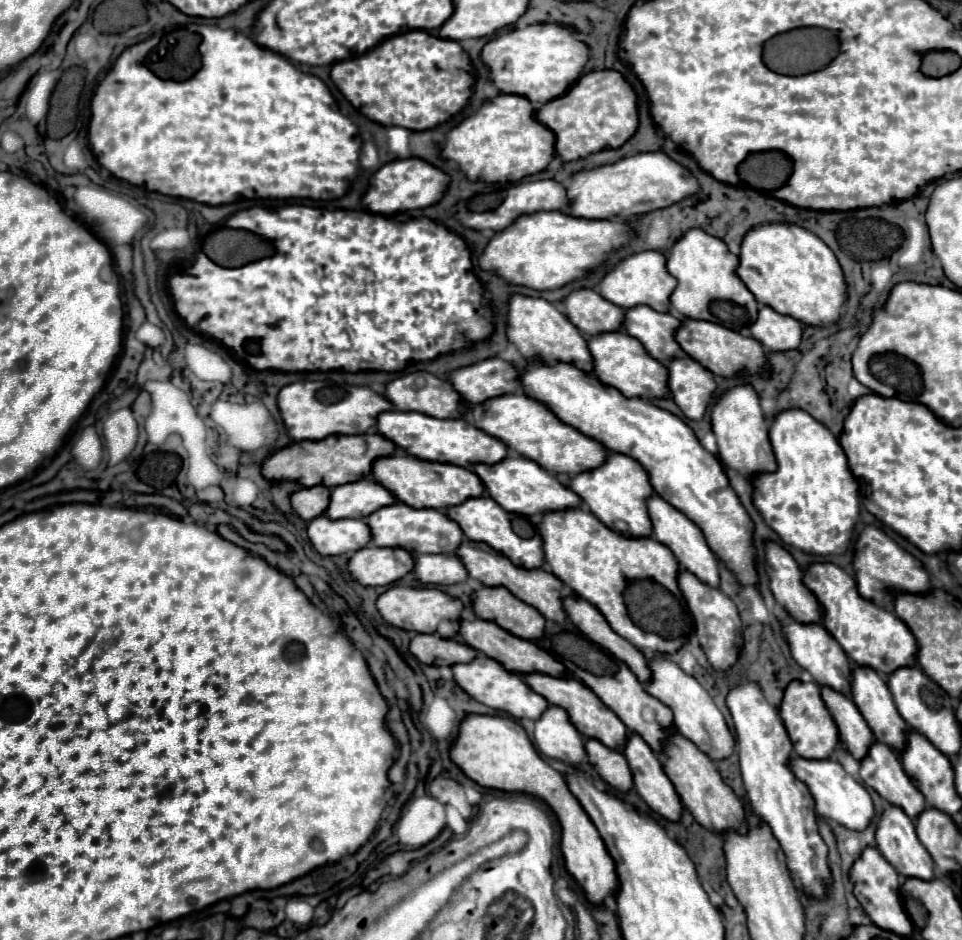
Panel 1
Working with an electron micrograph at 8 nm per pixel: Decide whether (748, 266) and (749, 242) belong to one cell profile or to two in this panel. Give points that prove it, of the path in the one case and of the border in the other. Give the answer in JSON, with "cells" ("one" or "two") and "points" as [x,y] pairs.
{"cells":"one","points":[[746,254]]}

